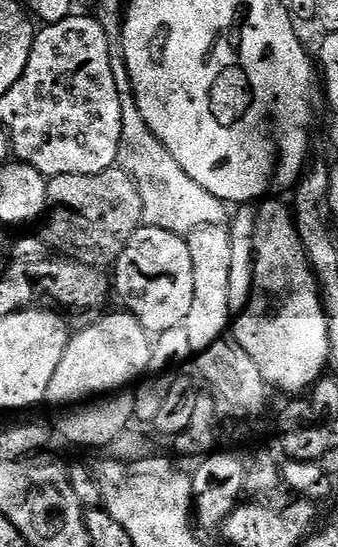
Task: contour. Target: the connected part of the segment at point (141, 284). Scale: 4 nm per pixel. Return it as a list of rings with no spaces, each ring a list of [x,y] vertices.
[[[152,225],[140,227],[113,266],[113,293],[127,304],[124,305],[126,312],[133,314],[146,327],[148,334],[158,335],[173,331],[178,325],[186,326],[189,307],[193,307],[193,258],[189,255],[186,236]]]

